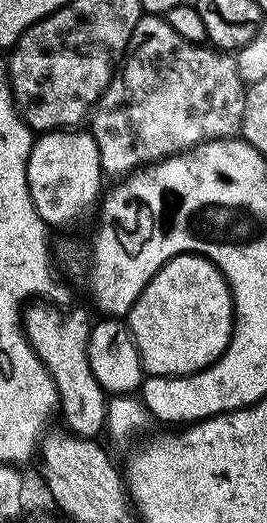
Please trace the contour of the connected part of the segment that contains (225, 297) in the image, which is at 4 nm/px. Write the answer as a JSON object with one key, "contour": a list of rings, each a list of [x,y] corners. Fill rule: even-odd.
{"contour":[[[180,254],[169,259],[153,275],[152,281],[130,307],[126,324],[141,355],[143,372],[147,376],[178,378],[192,375],[217,361],[226,351],[234,331],[234,300],[222,271],[202,255]]]}

